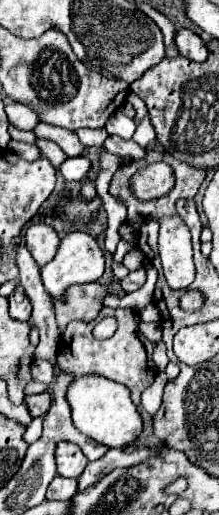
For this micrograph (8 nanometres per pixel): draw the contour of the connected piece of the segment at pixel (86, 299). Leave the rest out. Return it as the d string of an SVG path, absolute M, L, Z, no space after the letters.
M95 281L95 283L83 283L83 285L69 287L65 301L53 299L55 319L57 319L61 333L65 331L65 325L73 319L81 319L87 323L93 321L103 309L105 295L107 295L107 287Z

